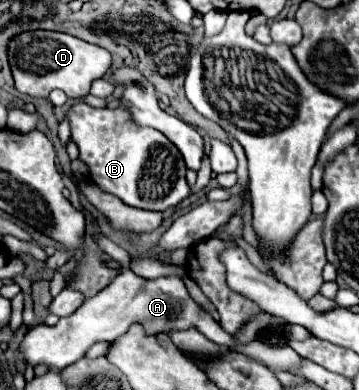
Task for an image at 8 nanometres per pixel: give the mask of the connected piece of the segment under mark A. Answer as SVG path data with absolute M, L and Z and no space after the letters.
M128 268L122 270L120 276L116 276L102 292L98 292L94 298L88 298L72 316L60 318L56 326L34 326L22 342L22 356L26 362L30 362L32 366L36 366L38 362L44 362L46 366L54 368L54 370L62 370L68 364L78 362L84 352L102 340L116 340L118 336L122 336L132 324L142 324L144 332L148 336L152 334L170 334L170 332L178 332L178 330L188 330L188 328L196 328L198 332L202 332L208 340L212 340L218 346L242 352L254 360L260 360L262 364L266 364L272 370L290 370L290 368L298 368L302 358L290 348L290 346L266 346L262 342L250 342L250 344L240 344L236 342L230 334L226 334L220 324L216 324L216 320L202 310L186 292L186 286L182 282L182 278L178 276L162 276L156 280L144 280L140 276L136 276L134 272L130 272Z

